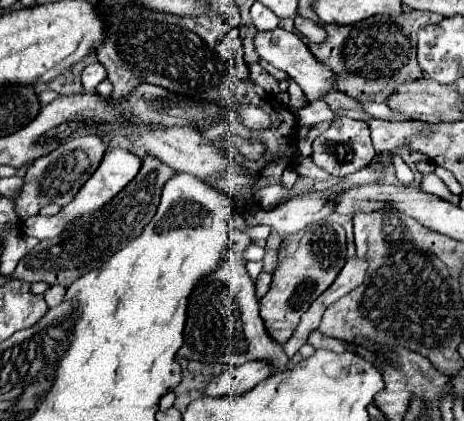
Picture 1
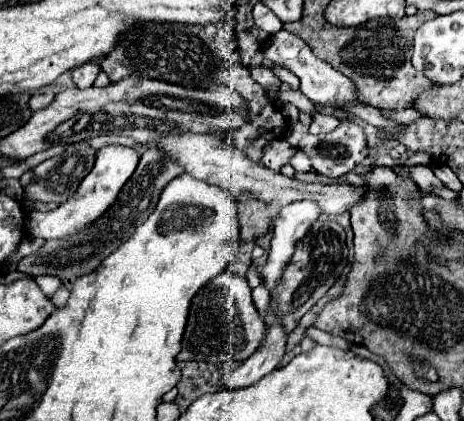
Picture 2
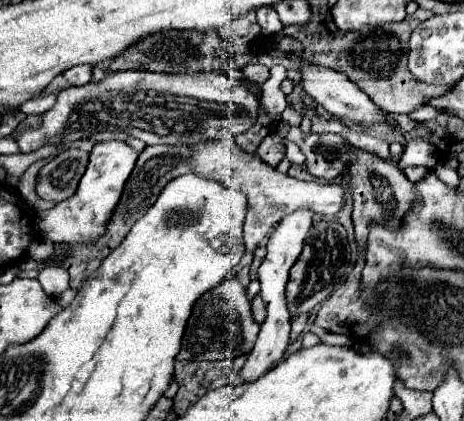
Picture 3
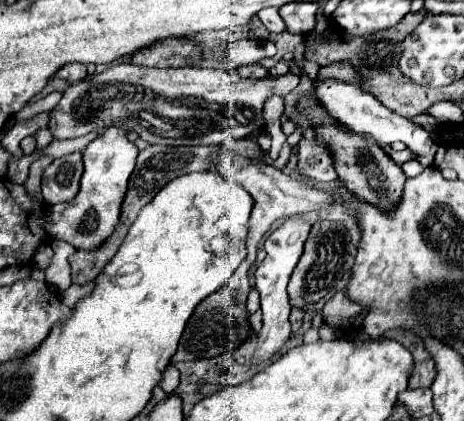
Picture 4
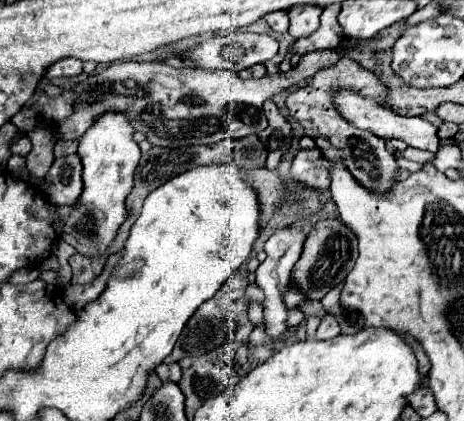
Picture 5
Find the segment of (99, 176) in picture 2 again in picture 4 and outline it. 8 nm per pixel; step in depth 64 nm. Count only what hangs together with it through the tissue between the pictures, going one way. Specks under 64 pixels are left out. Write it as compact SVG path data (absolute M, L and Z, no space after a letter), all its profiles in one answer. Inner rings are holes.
M106 128L100 138L88 144L84 150L84 174L80 180L80 192L70 202L48 206L44 212L44 230L54 240L64 240L78 250L98 248L116 228L120 220L120 204L124 200L128 178L134 170L138 148L126 140L118 128Z

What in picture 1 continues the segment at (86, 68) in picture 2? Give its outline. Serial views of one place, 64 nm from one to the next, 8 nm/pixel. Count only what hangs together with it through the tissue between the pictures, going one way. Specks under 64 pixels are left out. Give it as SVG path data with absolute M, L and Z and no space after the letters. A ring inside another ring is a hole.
M94 62L94 64L90 64L90 66L84 68L84 72L82 72L82 86L86 88L86 92L94 92L94 88L102 80L106 80L106 76L108 76L106 68L100 62Z

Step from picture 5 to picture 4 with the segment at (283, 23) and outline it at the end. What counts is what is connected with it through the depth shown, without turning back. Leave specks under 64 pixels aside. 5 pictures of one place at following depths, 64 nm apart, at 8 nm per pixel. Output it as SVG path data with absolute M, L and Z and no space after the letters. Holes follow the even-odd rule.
M264 8L264 10L258 12L258 18L260 18L260 22L266 26L268 32L278 34L278 32L284 32L284 30L286 30L284 20L282 20L280 14L278 14L278 8Z

